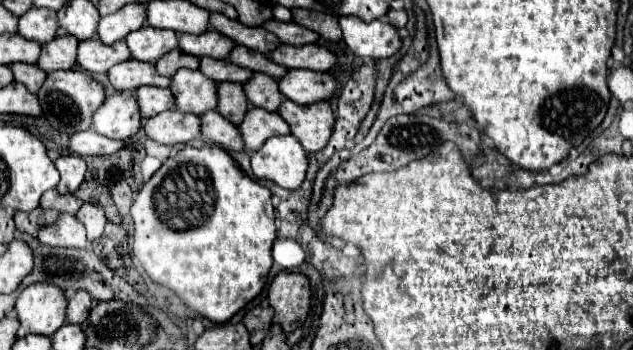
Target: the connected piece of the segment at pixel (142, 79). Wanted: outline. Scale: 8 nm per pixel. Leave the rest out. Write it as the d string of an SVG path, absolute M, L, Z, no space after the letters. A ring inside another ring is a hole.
M127 60L121 64L115 64L109 70L109 80L115 90L137 90L139 86L161 86L167 88L171 84L171 78L157 74L155 64L151 62L139 62L139 60ZM119 86L135 86L135 88L119 88Z

